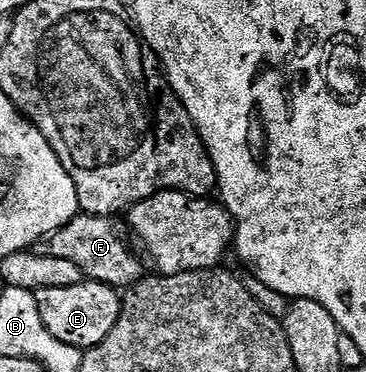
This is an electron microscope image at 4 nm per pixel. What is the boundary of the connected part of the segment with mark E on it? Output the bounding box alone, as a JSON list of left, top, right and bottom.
[33,278,122,350]

